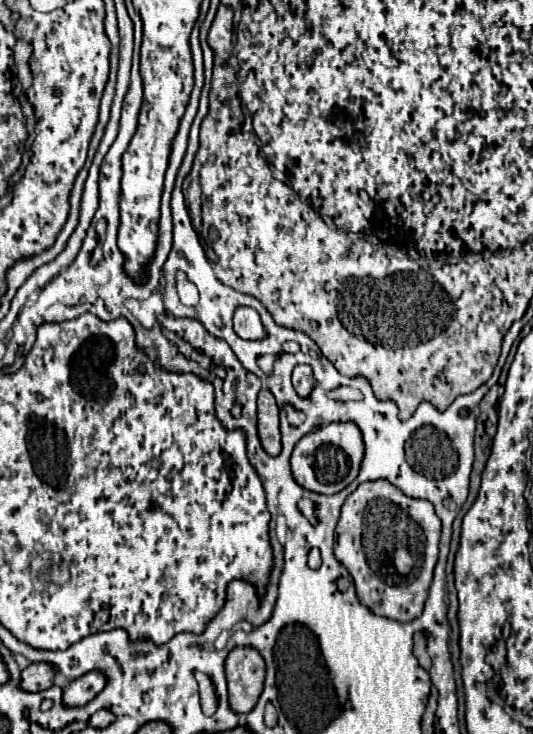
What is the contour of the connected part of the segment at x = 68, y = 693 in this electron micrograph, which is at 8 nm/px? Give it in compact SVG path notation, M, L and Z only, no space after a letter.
M91 671L83 675L81 679L73 679L65 685L63 689L63 703L65 707L81 707L89 703L103 687L105 687L105 677L99 671Z

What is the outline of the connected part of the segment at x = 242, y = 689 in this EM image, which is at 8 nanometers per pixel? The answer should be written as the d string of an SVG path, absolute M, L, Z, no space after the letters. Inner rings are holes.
M235 647L227 661L227 689L229 689L229 707L237 715L249 713L261 691L265 681L265 661L257 649L251 647Z

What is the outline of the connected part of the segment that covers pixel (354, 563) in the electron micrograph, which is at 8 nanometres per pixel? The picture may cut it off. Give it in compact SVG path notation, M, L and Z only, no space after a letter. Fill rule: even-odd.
M367 481L361 483L343 503L341 519L337 523L337 561L351 573L357 597L361 605L369 607L371 613L393 619L393 621L413 621L421 615L427 591L433 579L433 567L439 555L439 535L441 535L441 521L435 515L435 509L429 501L413 499L403 495L397 487L389 481ZM363 537L371 537L373 549L381 551L381 547L389 541L389 557L395 561L395 573L391 573L393 585L373 571L367 563L367 555L363 551Z

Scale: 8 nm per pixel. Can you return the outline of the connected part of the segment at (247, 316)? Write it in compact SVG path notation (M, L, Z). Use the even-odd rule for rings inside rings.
M239 307L235 311L235 333L241 339L262 340L266 337L266 331L261 322L261 317L251 307Z

